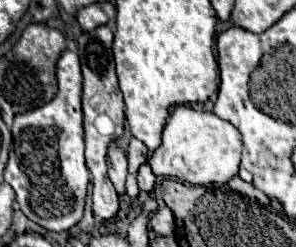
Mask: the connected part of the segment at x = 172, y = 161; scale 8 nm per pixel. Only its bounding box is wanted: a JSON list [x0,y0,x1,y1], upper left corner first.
[150,105,242,185]

